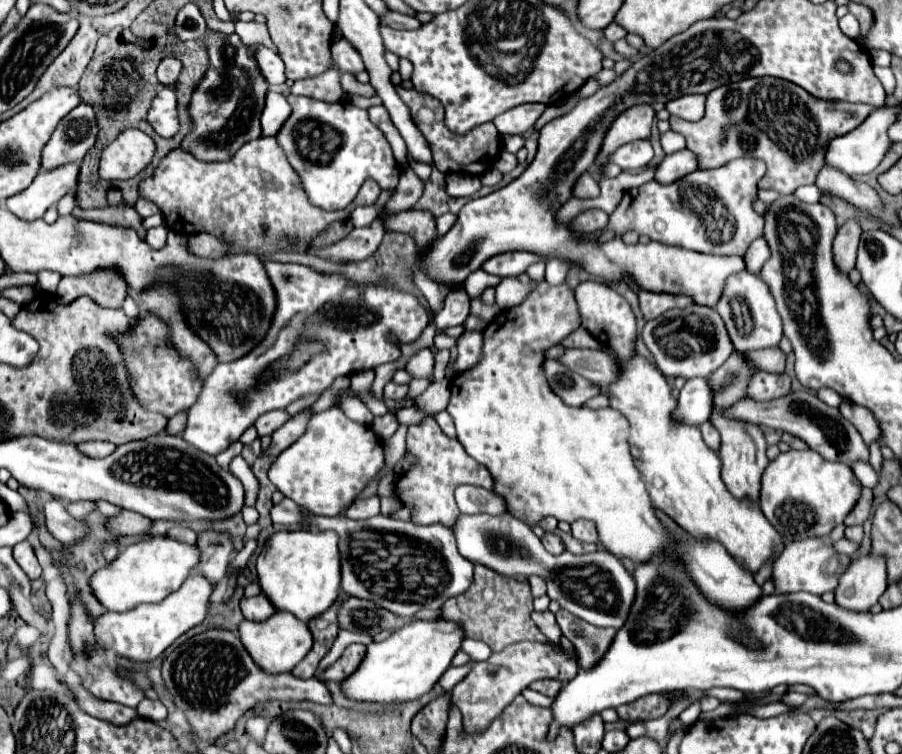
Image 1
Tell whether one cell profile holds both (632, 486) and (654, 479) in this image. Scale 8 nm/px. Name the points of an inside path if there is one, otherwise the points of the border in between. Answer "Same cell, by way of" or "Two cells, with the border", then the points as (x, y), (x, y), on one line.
Two cells, with the border (629, 430), (628, 444), (630, 452), (640, 473), (640, 478), (644, 481), (648, 494), (655, 504), (655, 509)

